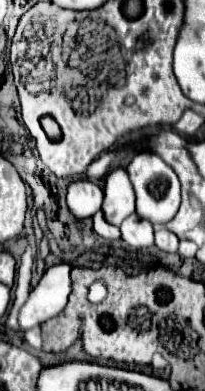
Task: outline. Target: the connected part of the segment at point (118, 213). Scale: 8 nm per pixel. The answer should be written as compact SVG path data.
M114 171L106 177L102 211L112 225L120 225L134 213L134 189L126 171Z

